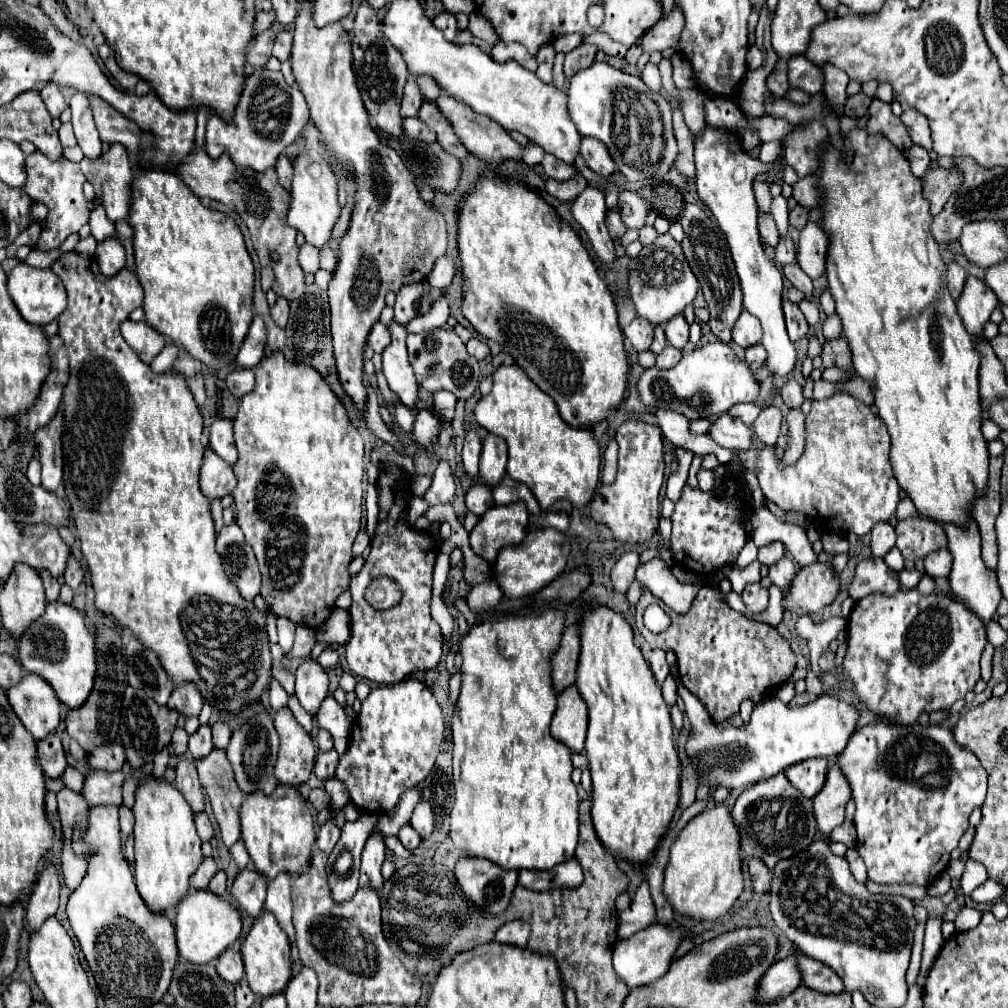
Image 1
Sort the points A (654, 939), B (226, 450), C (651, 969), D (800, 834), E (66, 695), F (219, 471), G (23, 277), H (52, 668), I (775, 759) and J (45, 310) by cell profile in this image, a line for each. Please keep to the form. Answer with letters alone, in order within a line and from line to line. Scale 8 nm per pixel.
A C
B
D
E H
F
G J
I

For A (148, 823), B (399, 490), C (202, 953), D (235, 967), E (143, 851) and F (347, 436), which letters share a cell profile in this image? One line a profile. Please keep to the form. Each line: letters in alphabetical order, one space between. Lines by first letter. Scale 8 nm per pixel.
A E
B
C
D
F

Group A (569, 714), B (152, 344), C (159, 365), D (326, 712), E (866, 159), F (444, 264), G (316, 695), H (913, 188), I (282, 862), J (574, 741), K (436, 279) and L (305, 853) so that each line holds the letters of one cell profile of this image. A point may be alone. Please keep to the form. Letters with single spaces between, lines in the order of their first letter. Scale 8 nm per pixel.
A J
B
C
D
E H
F K
G
I L

